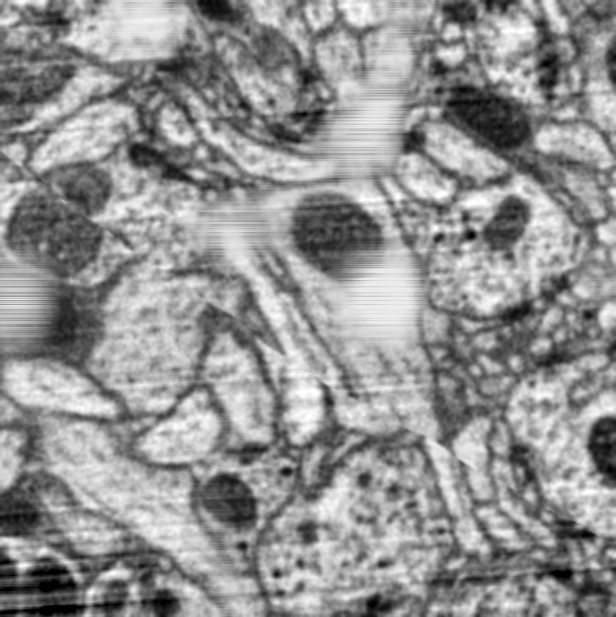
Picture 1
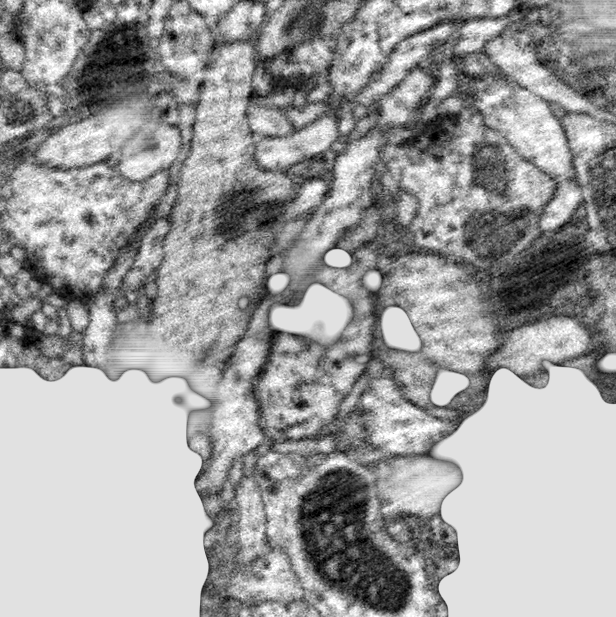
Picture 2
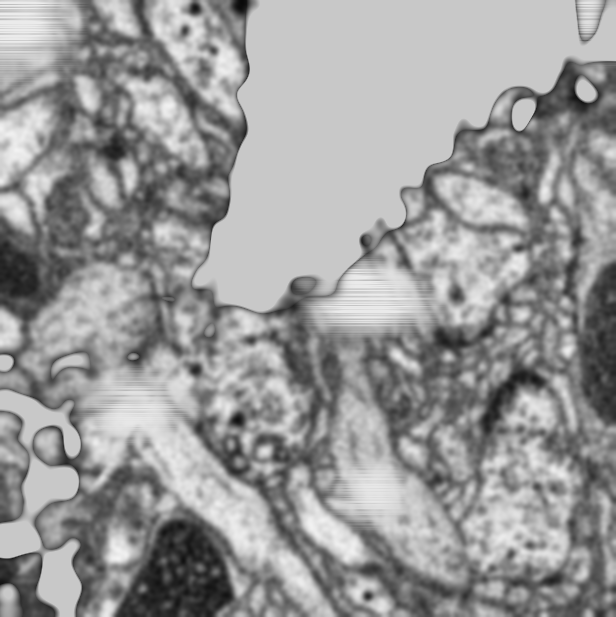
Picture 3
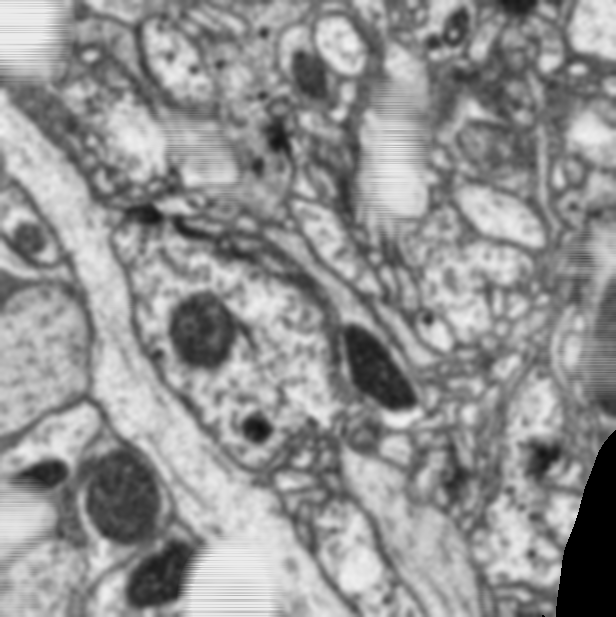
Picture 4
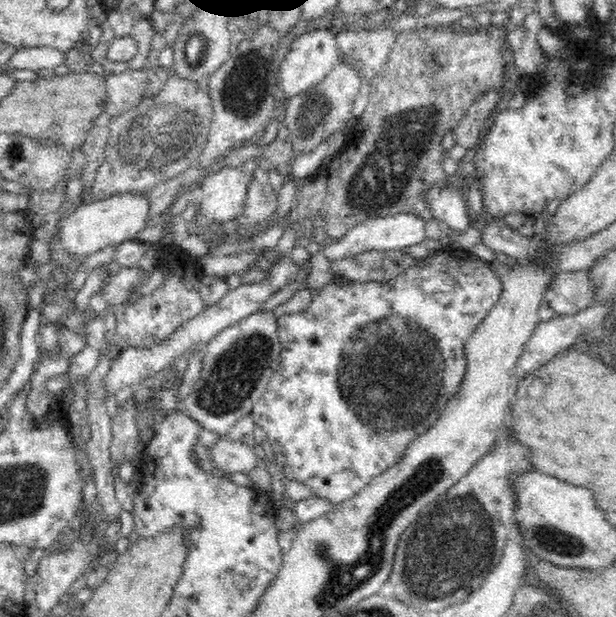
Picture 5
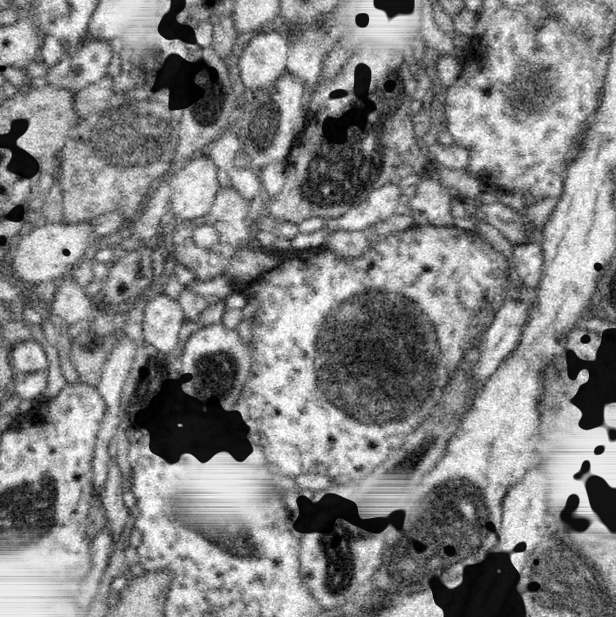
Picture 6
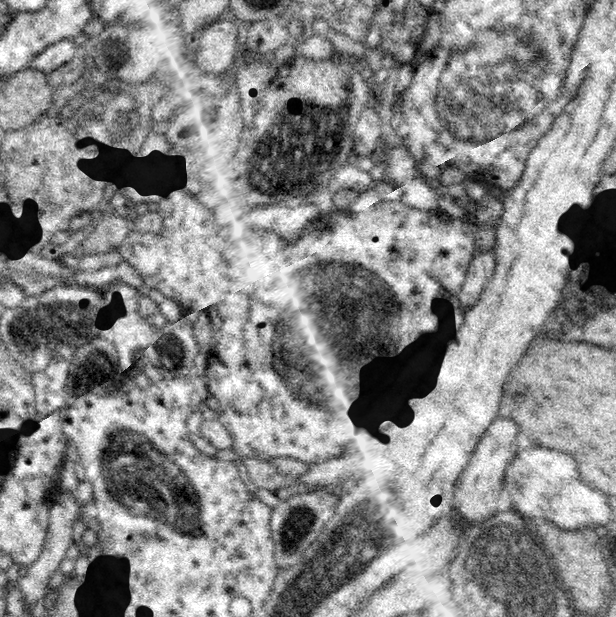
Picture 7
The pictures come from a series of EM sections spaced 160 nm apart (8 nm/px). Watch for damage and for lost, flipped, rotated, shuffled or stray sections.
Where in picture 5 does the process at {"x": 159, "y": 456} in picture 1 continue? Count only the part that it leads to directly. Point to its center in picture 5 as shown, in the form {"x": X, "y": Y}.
{"x": 561, "y": 523}

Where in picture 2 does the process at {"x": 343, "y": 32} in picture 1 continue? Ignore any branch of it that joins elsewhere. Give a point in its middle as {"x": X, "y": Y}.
{"x": 215, "y": 259}

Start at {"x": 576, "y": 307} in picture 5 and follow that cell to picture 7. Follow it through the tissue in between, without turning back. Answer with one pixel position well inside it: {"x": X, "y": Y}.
{"x": 484, "y": 265}

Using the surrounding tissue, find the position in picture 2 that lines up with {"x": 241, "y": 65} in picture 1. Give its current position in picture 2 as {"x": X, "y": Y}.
{"x": 337, "y": 33}

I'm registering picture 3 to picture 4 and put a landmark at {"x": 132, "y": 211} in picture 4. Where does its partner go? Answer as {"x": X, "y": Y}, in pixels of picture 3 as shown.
{"x": 172, "y": 194}

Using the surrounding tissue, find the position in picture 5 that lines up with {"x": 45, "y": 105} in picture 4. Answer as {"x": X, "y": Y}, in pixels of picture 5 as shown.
{"x": 575, "y": 167}

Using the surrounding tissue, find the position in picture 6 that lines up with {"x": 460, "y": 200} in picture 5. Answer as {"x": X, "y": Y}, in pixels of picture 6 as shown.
{"x": 430, "y": 178}

